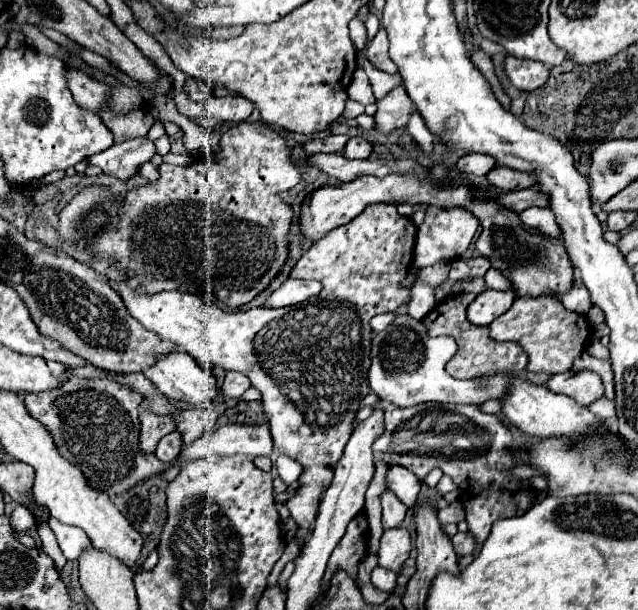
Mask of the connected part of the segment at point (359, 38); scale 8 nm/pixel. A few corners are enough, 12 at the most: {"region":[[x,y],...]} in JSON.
{"region":[[350,21],[350,37],[356,47],[366,41],[362,21]]}

